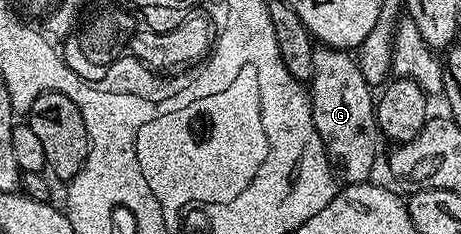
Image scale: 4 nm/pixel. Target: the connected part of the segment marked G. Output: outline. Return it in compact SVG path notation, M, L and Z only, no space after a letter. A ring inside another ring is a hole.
M318 45L313 52L315 72L307 84L307 98L313 108L313 129L319 132L332 159L334 175L342 183L368 182L374 177L379 131L375 113L375 94L363 80L356 57L348 50Z

